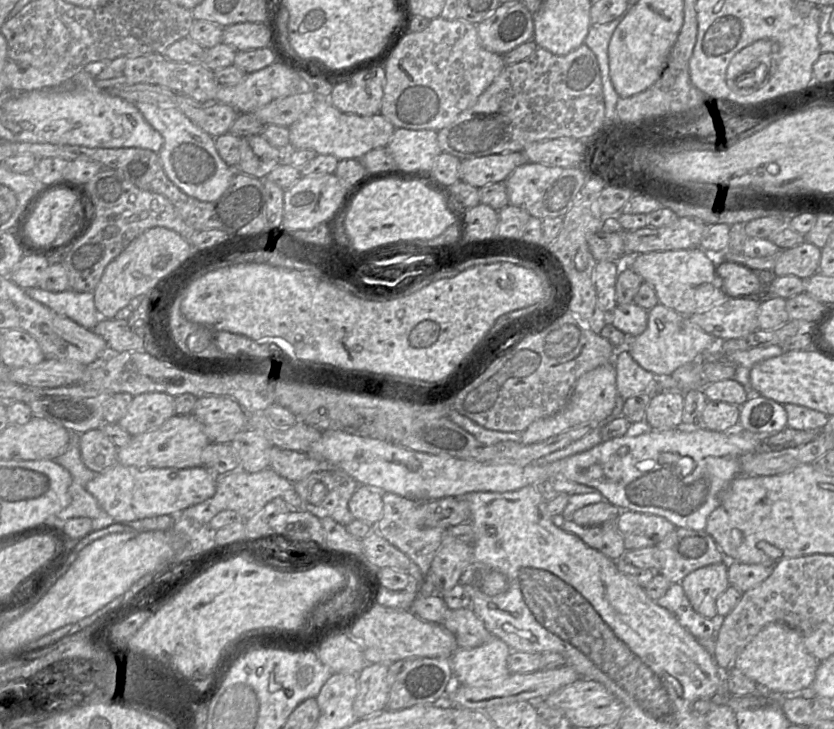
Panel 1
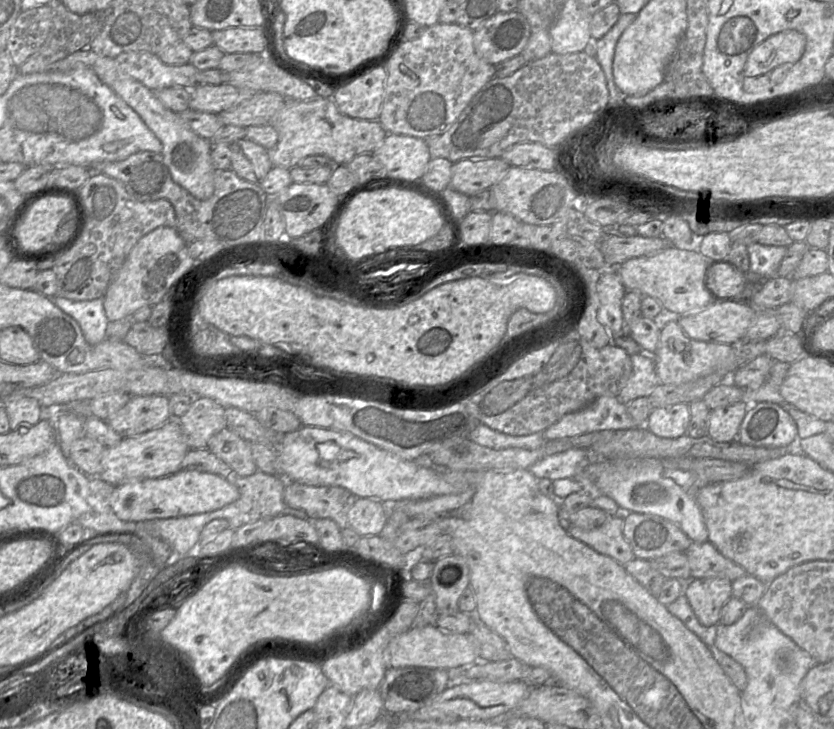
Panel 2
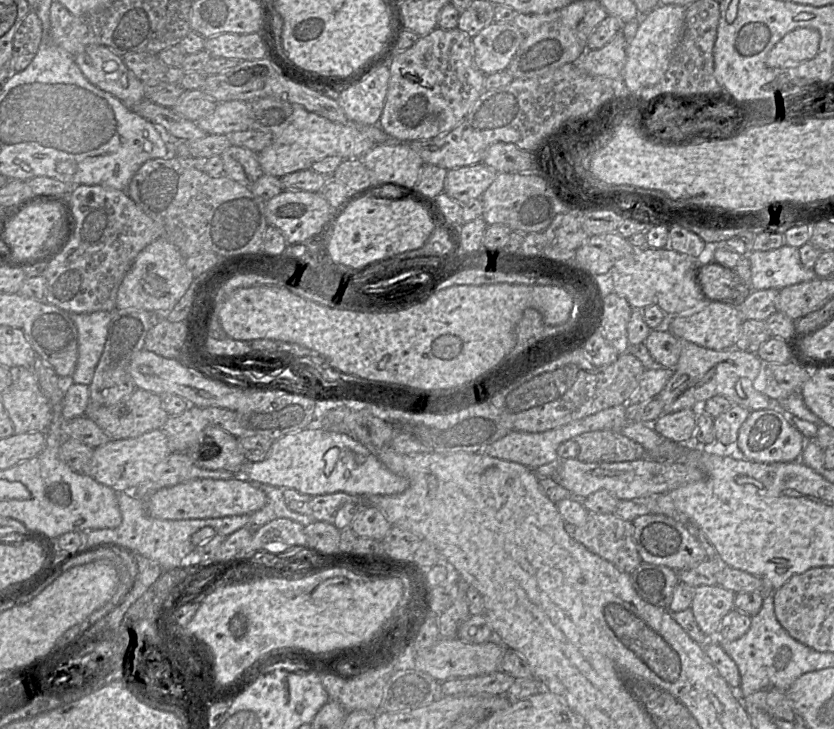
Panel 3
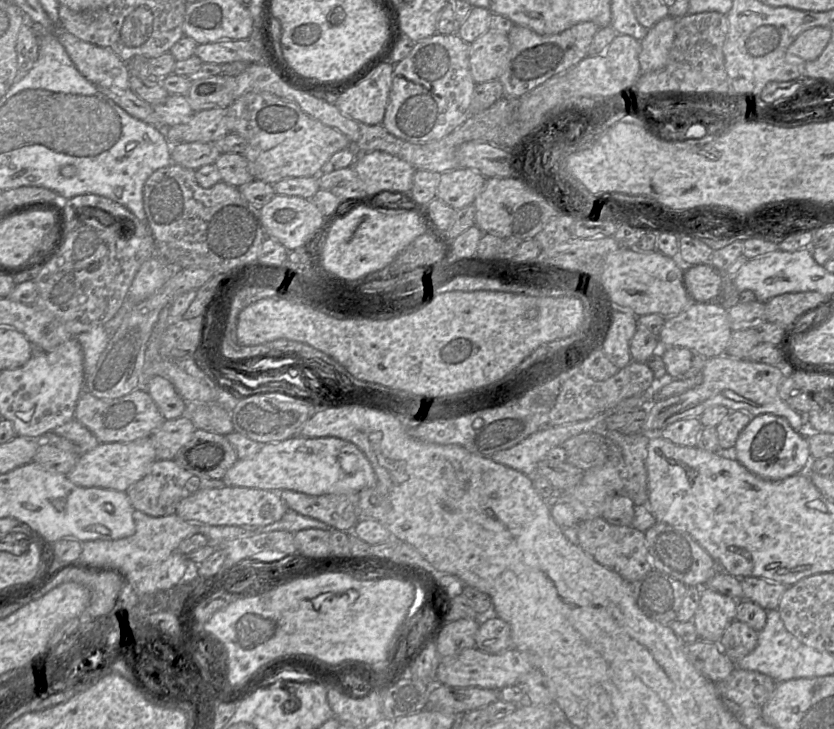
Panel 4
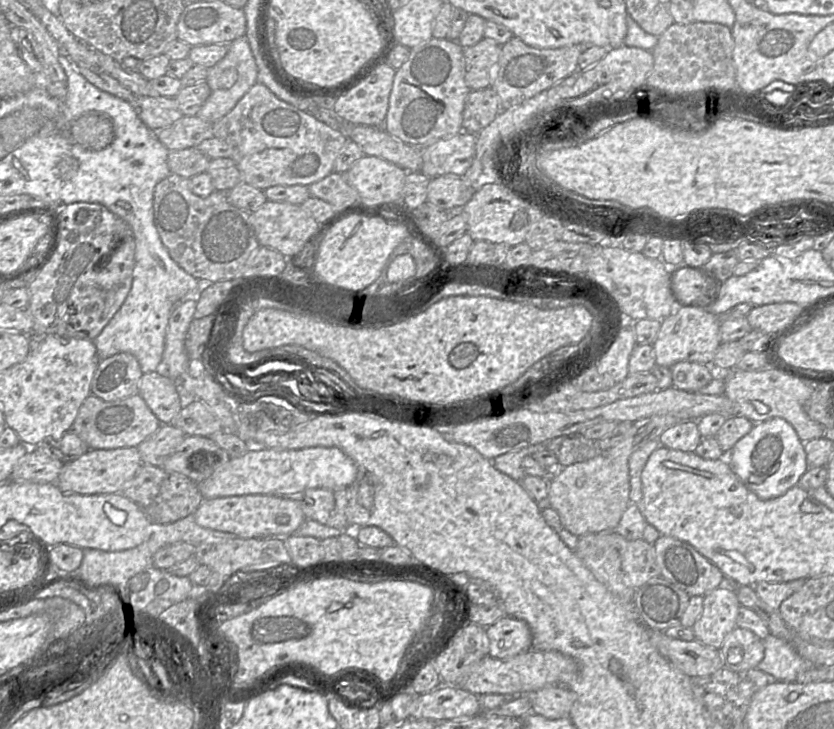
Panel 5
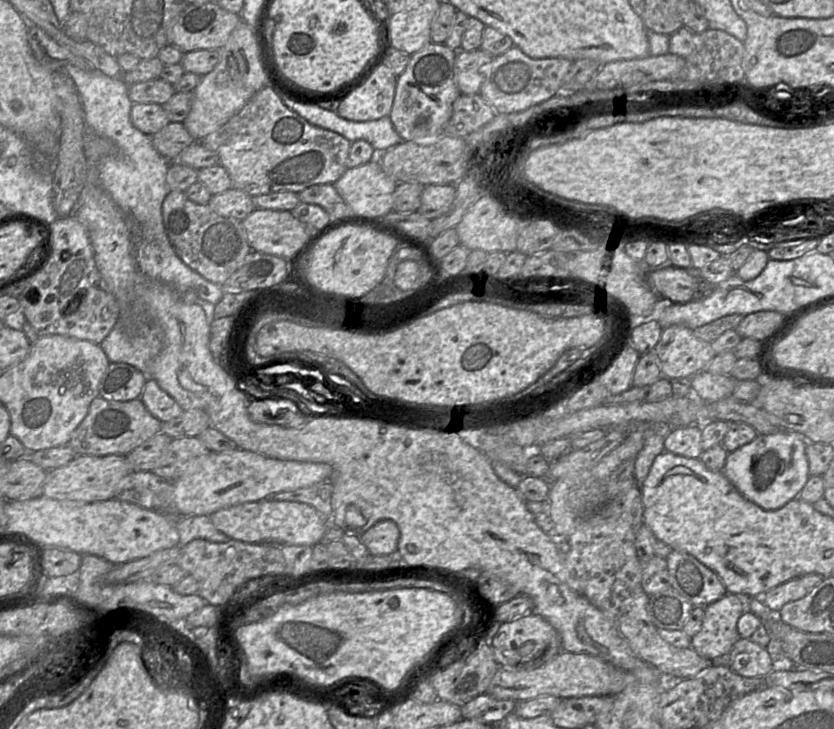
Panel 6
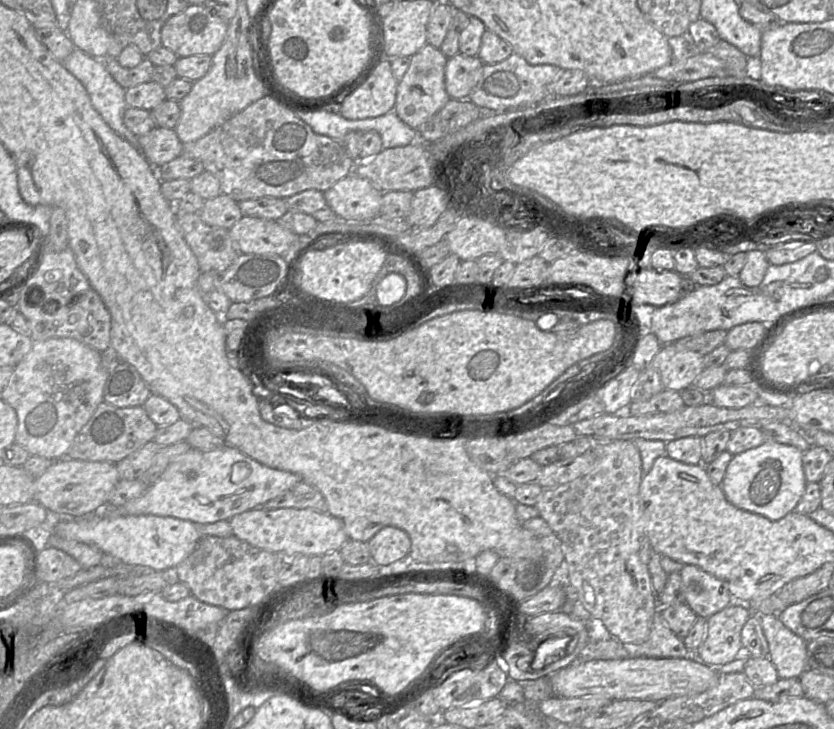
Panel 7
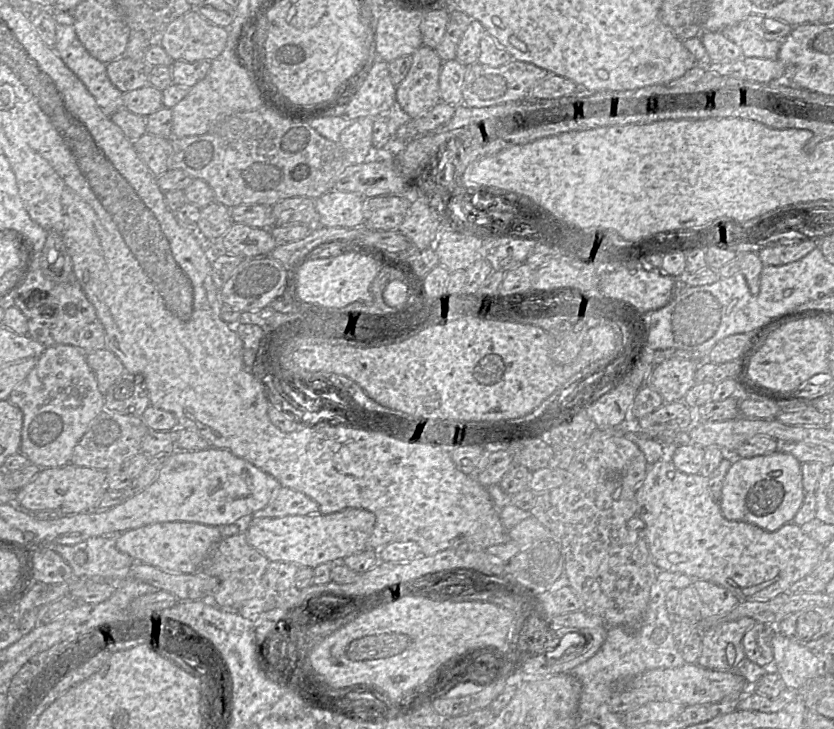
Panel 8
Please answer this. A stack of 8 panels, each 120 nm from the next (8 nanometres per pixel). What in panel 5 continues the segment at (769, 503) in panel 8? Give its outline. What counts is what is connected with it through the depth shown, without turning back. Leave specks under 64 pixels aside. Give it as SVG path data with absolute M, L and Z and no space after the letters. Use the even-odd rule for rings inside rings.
M774 417L754 423L753 428L732 448L731 467L739 479L760 499L769 500L785 494L799 483L808 469L804 443L786 420Z

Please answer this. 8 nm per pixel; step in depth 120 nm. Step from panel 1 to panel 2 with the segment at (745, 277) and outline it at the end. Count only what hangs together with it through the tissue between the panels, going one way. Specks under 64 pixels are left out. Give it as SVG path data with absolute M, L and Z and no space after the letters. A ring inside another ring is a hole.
M718 263L709 268L708 283L717 297L740 297L745 287L745 277L742 271L735 270L728 264Z

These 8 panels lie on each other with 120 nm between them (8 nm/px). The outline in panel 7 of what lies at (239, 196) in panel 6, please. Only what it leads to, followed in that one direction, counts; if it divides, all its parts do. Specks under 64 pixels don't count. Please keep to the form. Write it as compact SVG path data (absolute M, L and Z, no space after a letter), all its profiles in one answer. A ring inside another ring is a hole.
M224 194L205 200L198 214L204 223L225 229L230 229L243 217L239 203Z

